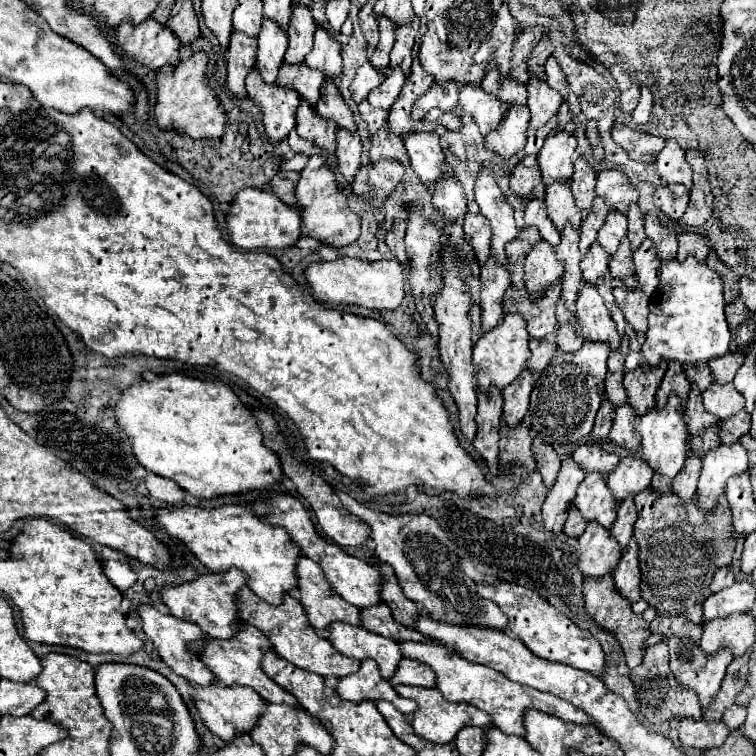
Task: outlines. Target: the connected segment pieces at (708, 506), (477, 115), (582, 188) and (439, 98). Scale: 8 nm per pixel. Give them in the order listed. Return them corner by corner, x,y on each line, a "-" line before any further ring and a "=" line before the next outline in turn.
734,443
730,447
720,445
718,449
712,449
702,459
702,475
696,489
696,505
704,513
712,513
718,505
720,495
724,493
726,481
732,475
742,475
748,471
748,457
746,449
740,443
=
480,87
460,89
460,109
472,115
482,137
494,131
504,117
504,105
498,101
498,97
484,93
=
578,157
574,163
574,175
570,179
570,187
576,199
576,207
580,207
582,215
588,215
592,211
592,201
596,197
594,185
596,185
596,173
592,171
592,167
586,163
584,157
=
448,83
444,87
432,85
420,99
416,99
412,107
412,119
420,121
430,109
440,109
440,111
452,111
458,105
458,85

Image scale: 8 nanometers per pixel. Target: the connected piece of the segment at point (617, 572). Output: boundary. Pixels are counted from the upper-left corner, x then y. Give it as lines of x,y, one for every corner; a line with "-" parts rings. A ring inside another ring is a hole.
630,541
628,551
622,555
618,567
612,573
614,587
624,595
630,603
636,603
640,599
640,567
638,567
638,545
636,541

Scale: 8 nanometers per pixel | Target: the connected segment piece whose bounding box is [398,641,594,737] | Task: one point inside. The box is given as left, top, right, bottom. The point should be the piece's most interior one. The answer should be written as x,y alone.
457,680

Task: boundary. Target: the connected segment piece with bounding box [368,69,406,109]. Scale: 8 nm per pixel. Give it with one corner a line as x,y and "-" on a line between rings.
394,69
394,71
384,79
384,83
382,83
380,87
376,87
376,91
372,91
372,93
368,95
368,103
370,103
372,107
388,107
388,109
390,109
390,107
394,105
396,97
398,97
398,93
400,93
404,81
406,81
406,75
404,75
400,69

